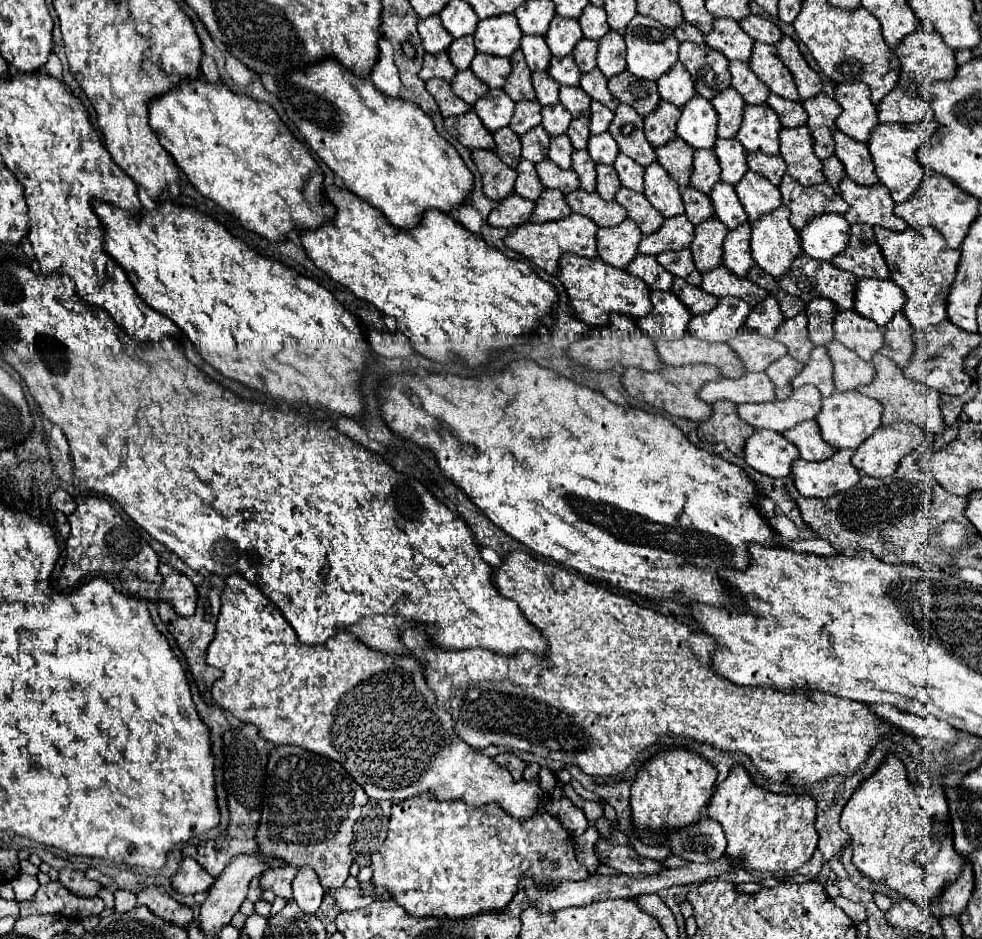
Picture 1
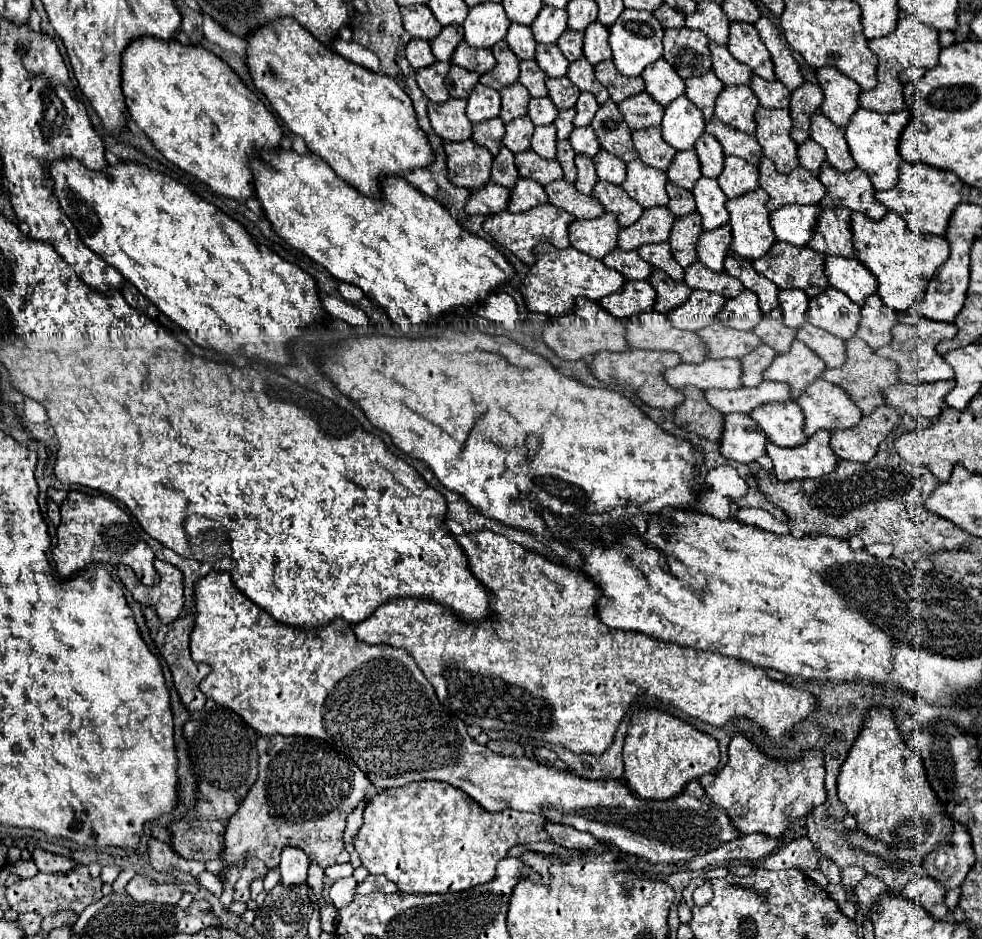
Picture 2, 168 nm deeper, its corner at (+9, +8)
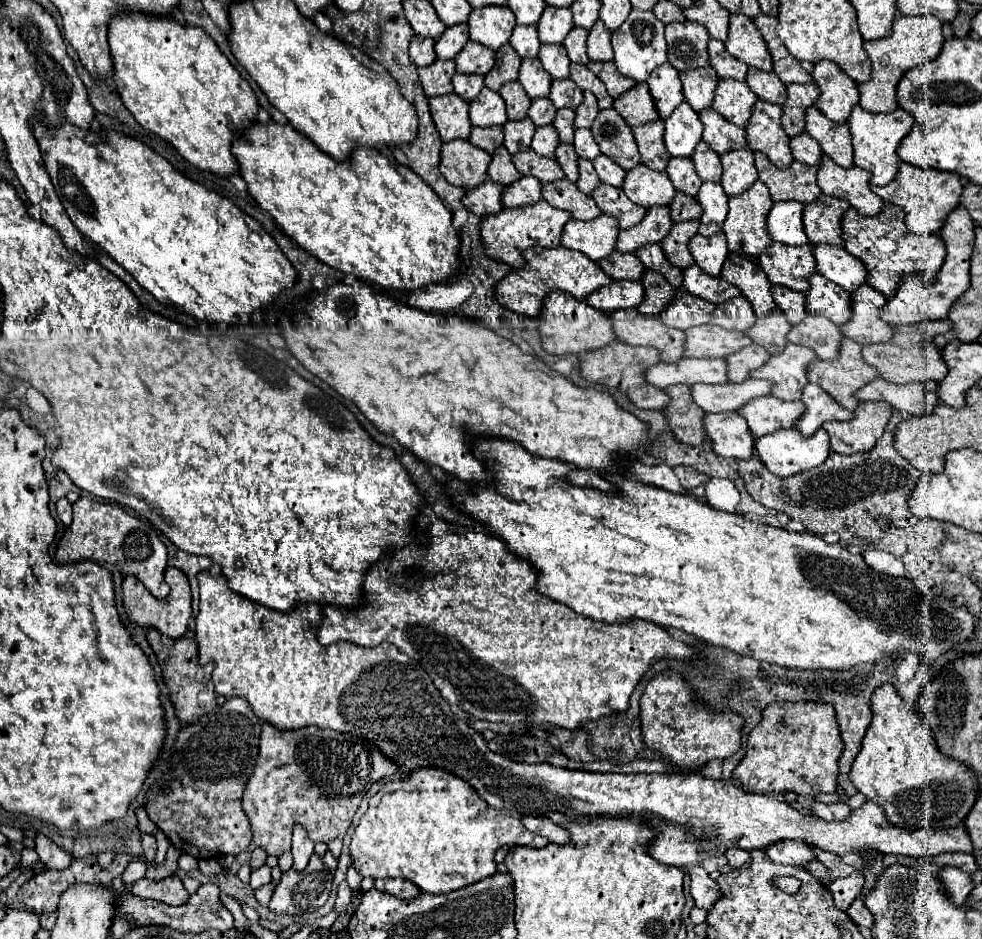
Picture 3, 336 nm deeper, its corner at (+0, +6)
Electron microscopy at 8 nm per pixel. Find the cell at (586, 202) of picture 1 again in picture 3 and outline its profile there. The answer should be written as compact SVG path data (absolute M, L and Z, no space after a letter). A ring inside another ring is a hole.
M562 178L558 182L542 184L542 198L550 202L552 206L566 210L576 220L594 220L602 214L602 210L594 204L594 200L586 194L582 194L576 184Z

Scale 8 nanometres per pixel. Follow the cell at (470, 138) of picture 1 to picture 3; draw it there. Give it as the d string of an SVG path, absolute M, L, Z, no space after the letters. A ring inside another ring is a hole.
M450 92L448 96L436 96L436 98L430 98L428 102L430 102L432 120L444 142L470 136L470 128L472 128L468 118L470 104L466 100Z

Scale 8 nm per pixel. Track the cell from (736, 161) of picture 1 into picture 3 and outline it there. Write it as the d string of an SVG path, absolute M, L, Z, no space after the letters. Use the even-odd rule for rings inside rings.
M700 142L692 154L692 162L696 168L696 174L704 180L704 182L720 182L722 176L722 164L720 164L720 156L710 150L710 146L706 142Z

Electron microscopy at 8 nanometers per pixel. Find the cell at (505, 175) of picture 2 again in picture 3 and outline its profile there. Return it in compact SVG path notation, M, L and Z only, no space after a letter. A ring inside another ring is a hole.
M504 146L496 148L494 154L492 154L492 162L488 166L488 178L492 182L504 184L504 186L512 184L512 182L516 182L520 178L518 170L514 168L512 158L510 158L510 154L508 154L508 150Z

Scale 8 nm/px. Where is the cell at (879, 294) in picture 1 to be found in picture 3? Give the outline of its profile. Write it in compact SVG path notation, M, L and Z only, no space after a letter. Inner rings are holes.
M812 244L812 254L816 260L816 272L842 286L846 292L854 292L866 282L866 268L844 248L832 244Z

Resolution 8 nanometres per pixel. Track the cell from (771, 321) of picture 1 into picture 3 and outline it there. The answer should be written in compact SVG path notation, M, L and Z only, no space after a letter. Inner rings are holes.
M736 296L736 298L716 306L710 322L720 328L726 328L726 330L742 330L744 332L756 322L756 316L754 316L750 304L742 296Z

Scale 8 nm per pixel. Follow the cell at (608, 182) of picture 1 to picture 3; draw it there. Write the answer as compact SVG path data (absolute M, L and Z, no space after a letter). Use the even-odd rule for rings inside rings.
M580 158L578 160L578 170L580 170L580 178L578 178L576 186L578 186L580 192L584 192L586 196L590 196L594 192L594 188L600 184L600 178L596 176L596 170L592 168L590 160Z

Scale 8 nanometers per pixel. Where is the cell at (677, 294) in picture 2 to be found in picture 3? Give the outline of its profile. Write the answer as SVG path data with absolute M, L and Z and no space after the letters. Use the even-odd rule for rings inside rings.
M646 270L640 284L644 286L644 300L638 304L636 310L642 314L658 316L658 312L662 312L676 294L676 288L672 288L668 280L664 280L654 270Z

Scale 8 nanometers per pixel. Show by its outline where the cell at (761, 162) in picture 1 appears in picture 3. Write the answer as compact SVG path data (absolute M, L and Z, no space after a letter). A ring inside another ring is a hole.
M706 108L706 112L698 112L700 122L704 126L702 140L718 154L724 154L728 150L738 150L746 146L744 128L738 128L736 124L730 124L724 120L718 112L712 108Z

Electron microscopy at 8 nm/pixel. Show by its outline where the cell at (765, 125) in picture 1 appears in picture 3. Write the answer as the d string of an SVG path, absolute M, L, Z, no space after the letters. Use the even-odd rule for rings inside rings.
M722 78L714 94L716 96L714 96L712 108L718 114L722 114L728 122L744 128L746 122L750 120L752 106L758 100L758 96L748 88L748 84Z

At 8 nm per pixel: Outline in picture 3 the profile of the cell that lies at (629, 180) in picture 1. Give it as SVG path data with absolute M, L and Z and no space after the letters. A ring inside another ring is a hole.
M600 154L594 162L594 170L598 172L598 178L604 182L604 184L610 184L610 186L622 186L624 182L624 176L626 176L626 170L622 170L618 164L614 164L608 156Z

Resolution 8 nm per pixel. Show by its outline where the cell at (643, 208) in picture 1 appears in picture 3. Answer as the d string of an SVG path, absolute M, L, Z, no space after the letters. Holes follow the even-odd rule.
M600 184L592 192L592 200L598 204L598 208L604 214L614 216L622 230L636 226L642 220L642 216L646 214L646 210L642 206L636 206L634 202L626 200L626 196L620 188L614 188L614 186L608 186L608 184Z

